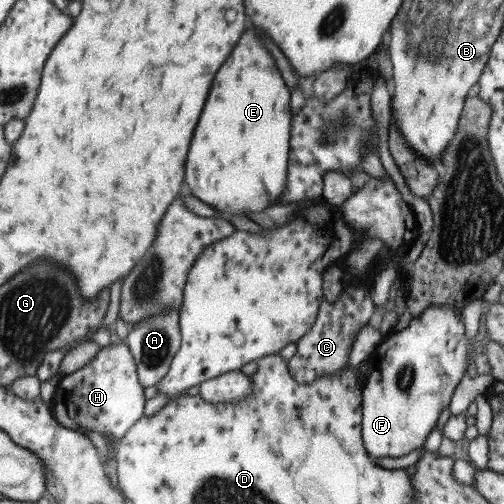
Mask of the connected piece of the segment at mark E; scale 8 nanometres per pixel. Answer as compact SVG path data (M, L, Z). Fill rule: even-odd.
M251 28L251 30L243 31L241 38L237 40L235 48L229 52L227 60L221 63L221 67L217 70L215 78L213 78L213 86L209 88L209 94L207 94L207 100L205 100L205 106L203 106L203 112L199 116L199 122L195 126L195 132L193 132L193 138L191 138L191 144L189 144L189 152L187 152L187 158L184 165L184 189L188 194L195 196L201 200L201 202L207 205L213 206L220 211L219 218L229 219L230 215L242 215L249 211L249 213L259 212L268 206L275 205L277 199L283 195L282 189L284 188L284 181L286 180L286 165L288 156L288 142L289 131L291 128L291 113L289 106L290 91L285 86L283 77L279 74L279 69L269 53L269 49L265 48L263 42L259 40L257 32Z

